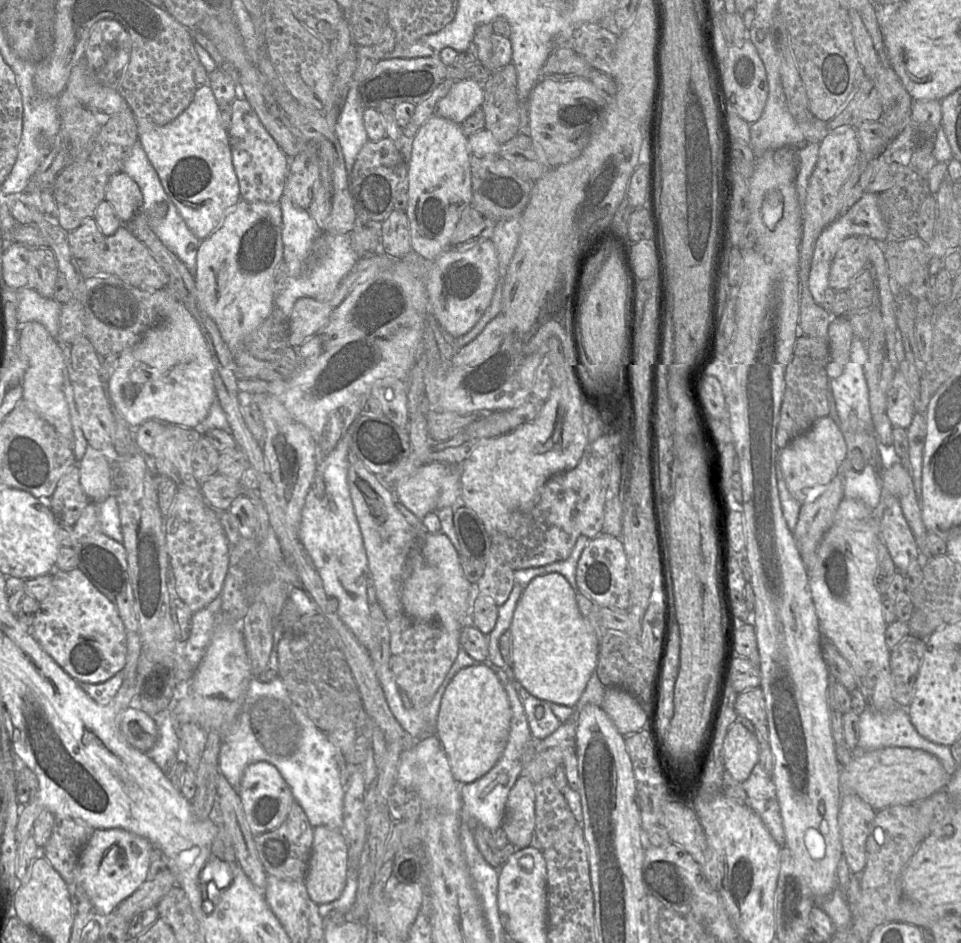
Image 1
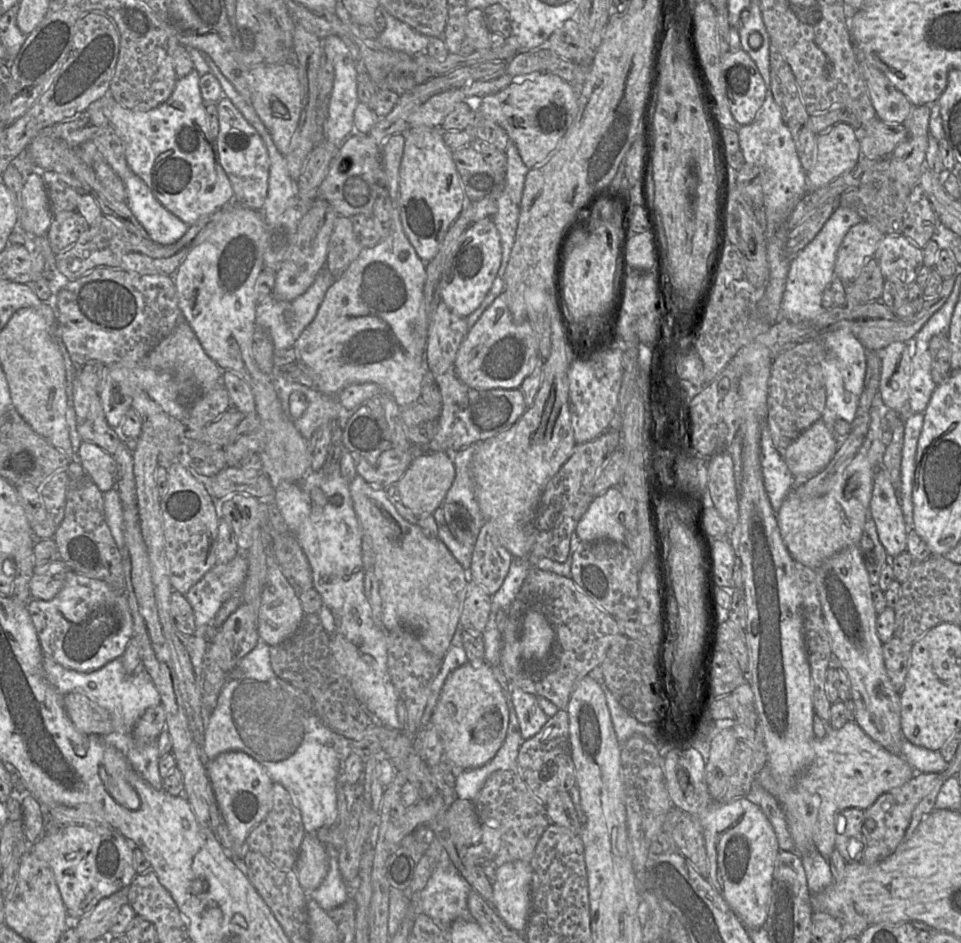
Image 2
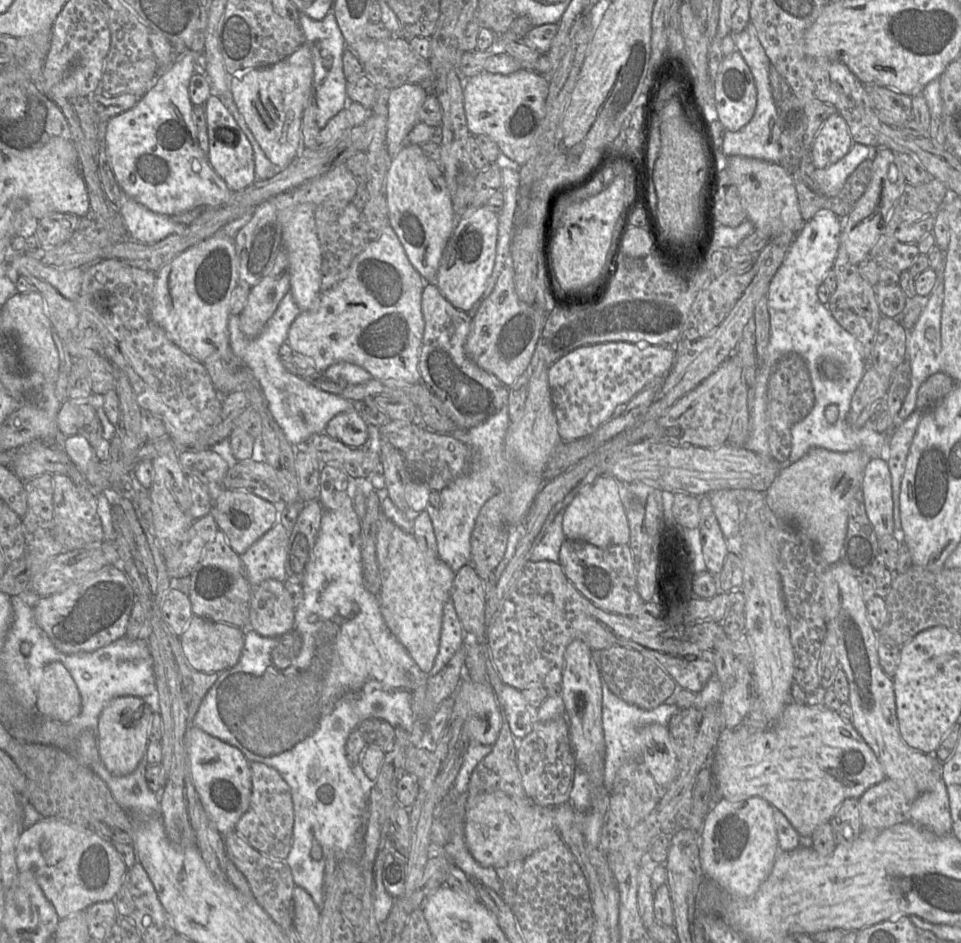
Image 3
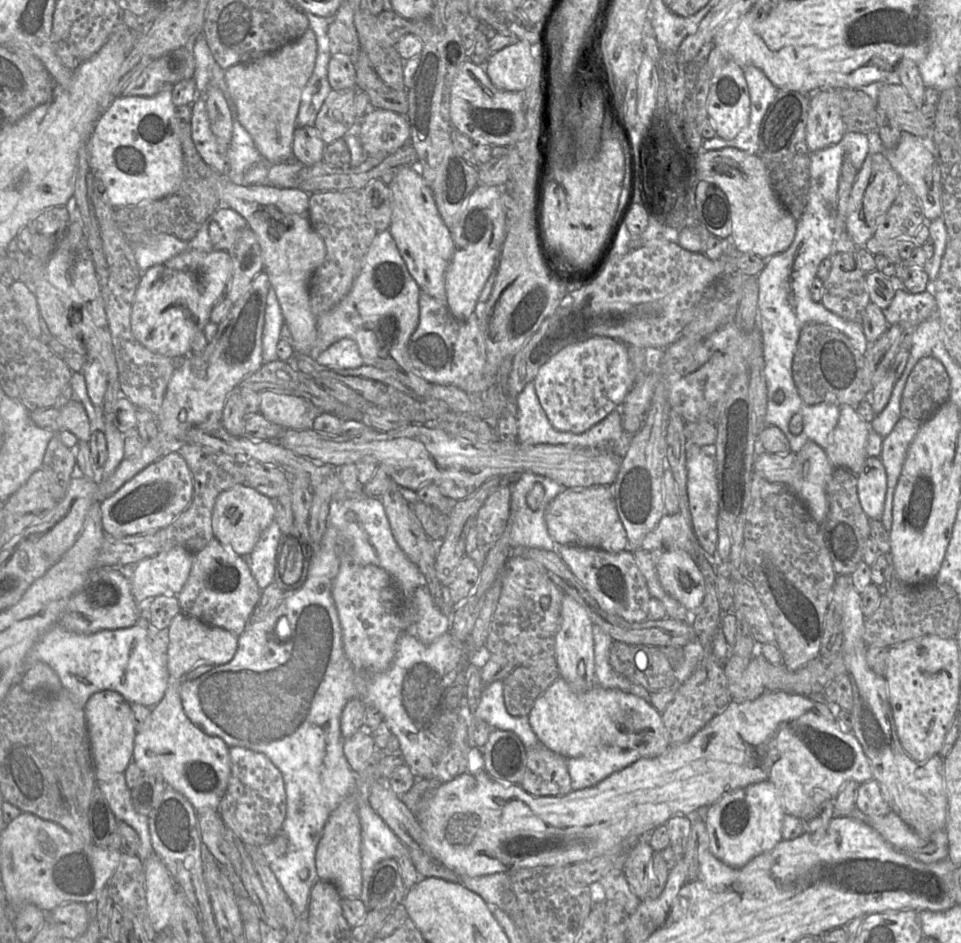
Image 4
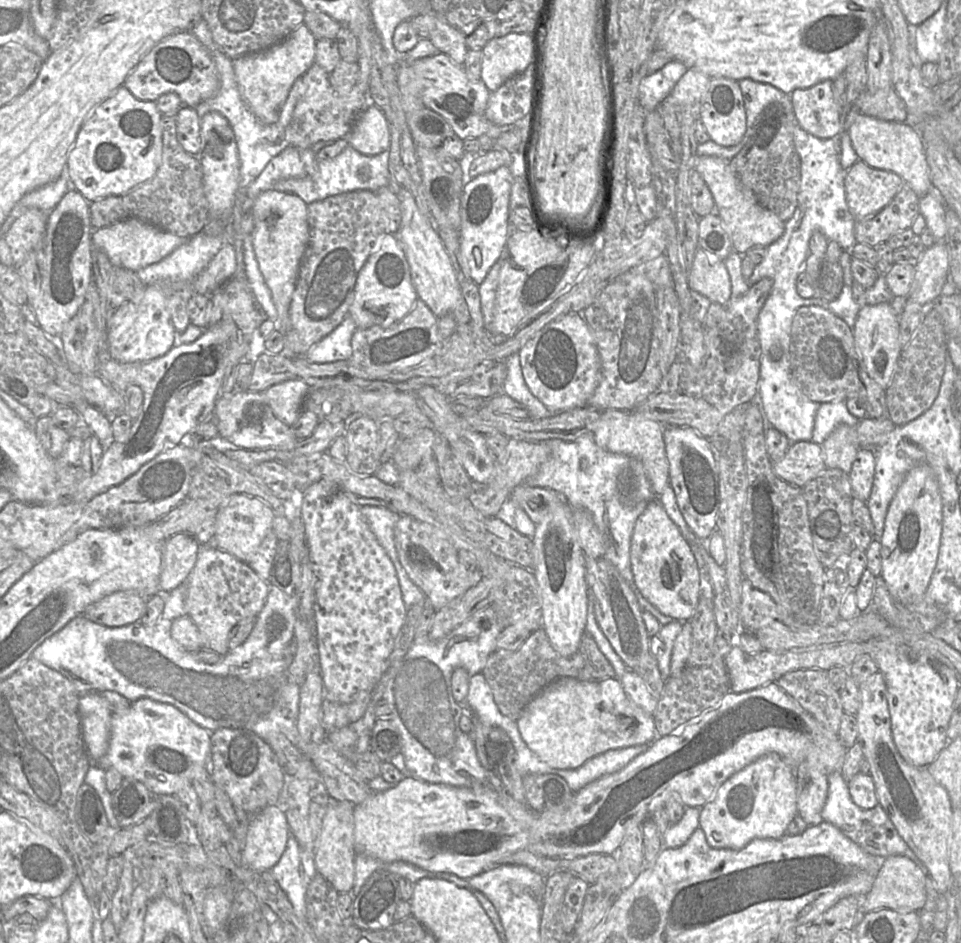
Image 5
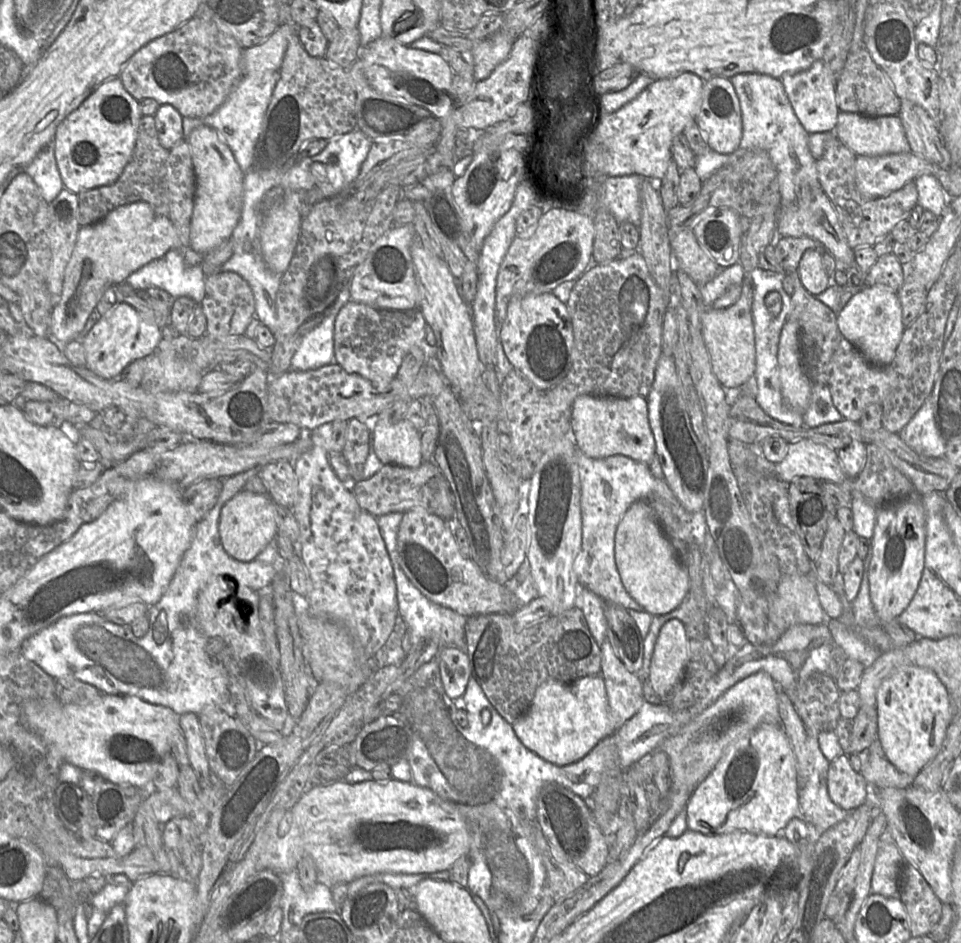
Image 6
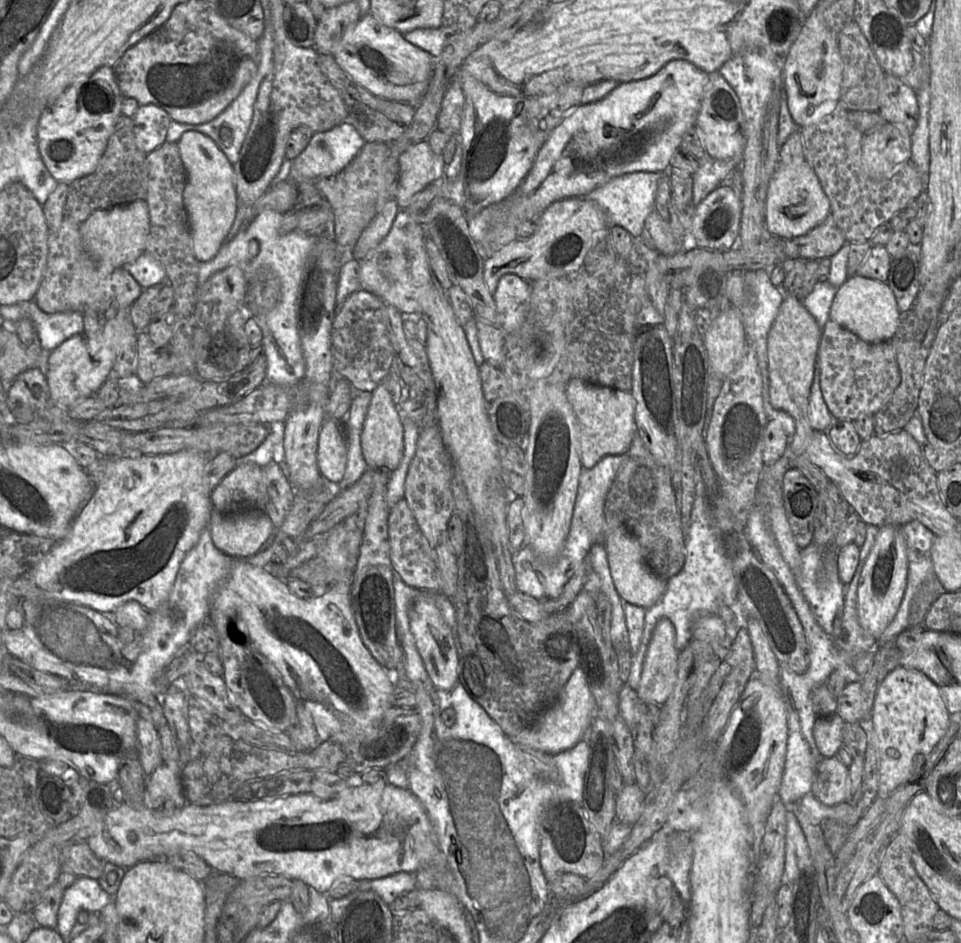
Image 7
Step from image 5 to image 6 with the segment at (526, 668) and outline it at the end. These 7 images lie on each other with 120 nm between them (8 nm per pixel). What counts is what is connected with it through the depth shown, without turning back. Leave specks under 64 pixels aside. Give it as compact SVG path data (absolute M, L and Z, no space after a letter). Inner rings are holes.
M573 607L517 630L512 614L489 613L467 617L466 653L471 676L498 713L510 724L527 710L537 688L549 680L573 683L601 673L601 649L583 612Z

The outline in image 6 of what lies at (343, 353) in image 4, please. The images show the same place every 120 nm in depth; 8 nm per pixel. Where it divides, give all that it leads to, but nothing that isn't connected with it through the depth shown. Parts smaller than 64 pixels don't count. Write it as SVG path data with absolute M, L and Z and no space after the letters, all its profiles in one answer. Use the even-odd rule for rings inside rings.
M343 290L325 318L302 338L291 359L291 370L307 371L334 363L335 319L348 301L350 291Z

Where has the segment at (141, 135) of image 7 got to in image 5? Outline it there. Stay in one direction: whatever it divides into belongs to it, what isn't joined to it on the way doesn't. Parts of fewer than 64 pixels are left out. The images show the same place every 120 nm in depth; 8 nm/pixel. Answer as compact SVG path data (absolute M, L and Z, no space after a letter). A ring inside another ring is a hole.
M182 105L176 113L177 139L183 149L193 156L201 150L200 121L195 107Z

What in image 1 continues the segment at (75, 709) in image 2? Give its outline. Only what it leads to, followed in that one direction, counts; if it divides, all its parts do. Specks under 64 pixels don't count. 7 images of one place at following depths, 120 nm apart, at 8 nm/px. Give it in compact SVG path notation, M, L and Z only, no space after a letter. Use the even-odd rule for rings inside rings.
M123 710L118 716L118 726L124 739L142 752L150 751L159 740L156 721L143 710Z

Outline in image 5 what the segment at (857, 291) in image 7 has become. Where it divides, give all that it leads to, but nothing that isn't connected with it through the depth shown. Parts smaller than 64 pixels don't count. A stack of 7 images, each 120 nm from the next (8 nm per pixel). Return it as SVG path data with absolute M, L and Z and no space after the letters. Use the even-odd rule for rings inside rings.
M880 303L861 307L852 327L852 332L863 368L869 377L885 390L895 372L901 352L899 317L892 303Z

